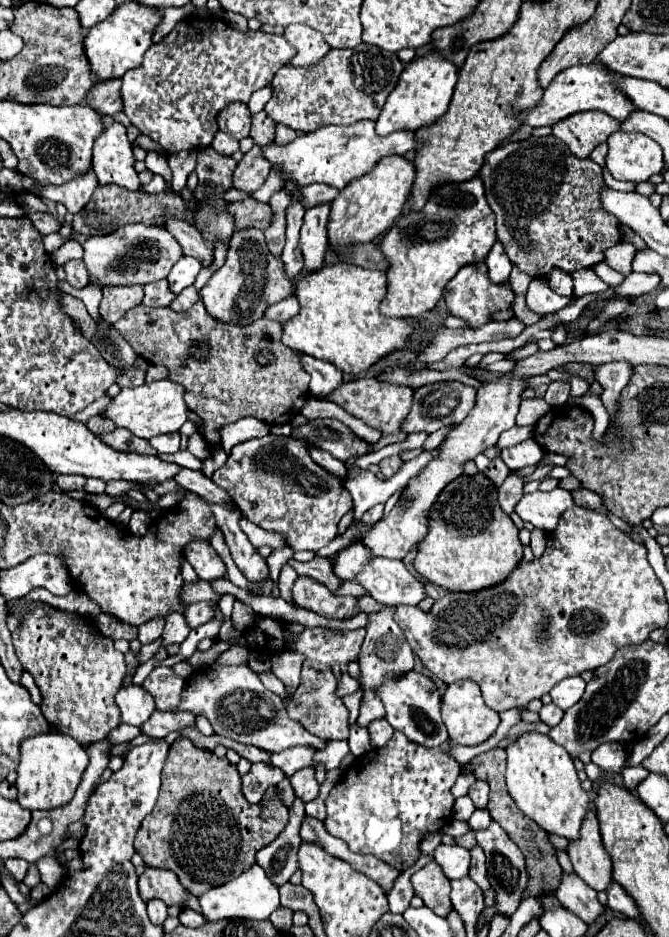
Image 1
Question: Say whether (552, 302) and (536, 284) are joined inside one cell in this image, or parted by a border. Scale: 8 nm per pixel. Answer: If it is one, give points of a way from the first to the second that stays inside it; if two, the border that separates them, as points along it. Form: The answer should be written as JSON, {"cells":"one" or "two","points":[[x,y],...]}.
{"cells":"one","points":[[546,305]]}

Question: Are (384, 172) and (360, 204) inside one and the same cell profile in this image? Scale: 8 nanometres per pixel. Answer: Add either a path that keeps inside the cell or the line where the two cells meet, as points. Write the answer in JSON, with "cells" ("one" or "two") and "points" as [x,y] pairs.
{"cells":"one","points":[[375,190]]}

